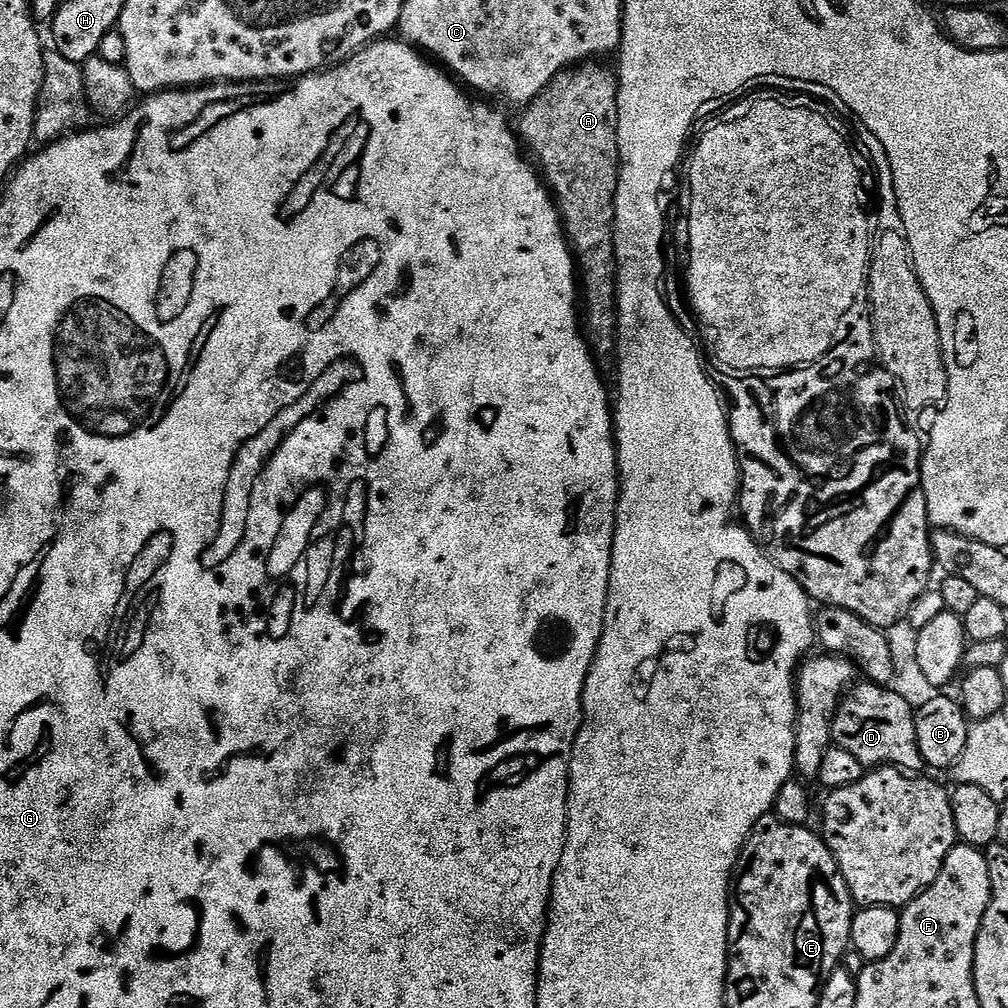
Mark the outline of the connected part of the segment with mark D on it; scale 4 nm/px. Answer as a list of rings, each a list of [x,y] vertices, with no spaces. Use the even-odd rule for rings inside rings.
[[[871,682],[853,683],[840,701],[832,723],[832,742],[835,747],[850,750],[858,762],[866,766],[891,766],[909,774],[919,773],[925,767],[918,750],[916,714],[904,696],[888,686]]]

